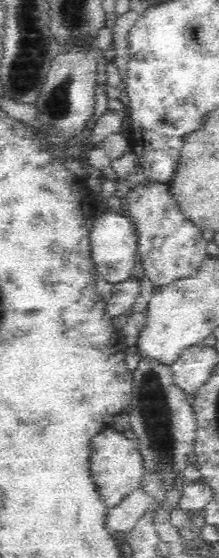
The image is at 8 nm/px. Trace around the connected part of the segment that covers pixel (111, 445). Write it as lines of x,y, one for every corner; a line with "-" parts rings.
110,426
101,430
90,442
90,471
92,478
97,483
97,489
104,503
109,508
118,506
127,494
143,483
144,470
143,457
139,452
135,440
123,436
122,432

